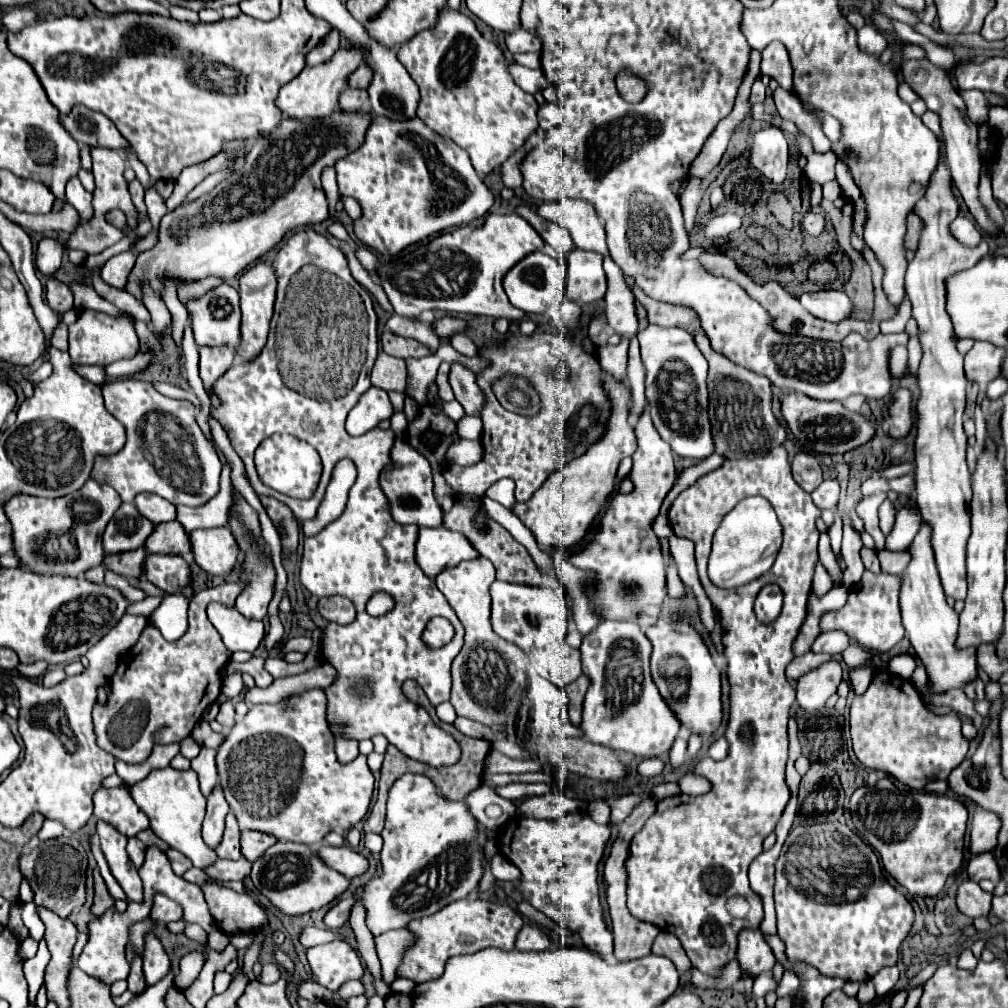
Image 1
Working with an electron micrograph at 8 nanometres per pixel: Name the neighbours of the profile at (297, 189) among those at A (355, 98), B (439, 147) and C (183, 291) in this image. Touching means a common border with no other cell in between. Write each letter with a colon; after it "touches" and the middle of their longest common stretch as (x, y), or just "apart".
A: touches (353, 111)
B: touches (361, 144)
C: touches (202, 278)

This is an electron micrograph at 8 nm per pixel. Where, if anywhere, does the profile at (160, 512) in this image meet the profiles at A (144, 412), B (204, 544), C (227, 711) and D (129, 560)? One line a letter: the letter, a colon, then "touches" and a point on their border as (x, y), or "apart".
A: touches (157, 495)
B: apart
C: apart
D: apart

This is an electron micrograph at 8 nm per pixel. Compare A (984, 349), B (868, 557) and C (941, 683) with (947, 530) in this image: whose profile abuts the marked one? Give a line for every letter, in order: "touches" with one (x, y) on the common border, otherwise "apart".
A: touches (964, 369)
B: apart
C: touches (934, 559)

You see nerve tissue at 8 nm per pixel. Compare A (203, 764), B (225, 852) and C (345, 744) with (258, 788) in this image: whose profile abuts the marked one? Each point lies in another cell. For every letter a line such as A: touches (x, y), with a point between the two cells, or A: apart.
A: touches (216, 766)
B: touches (236, 819)
C: touches (336, 753)

